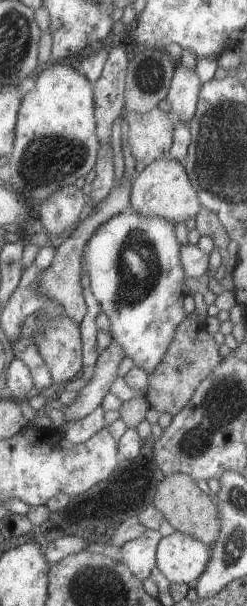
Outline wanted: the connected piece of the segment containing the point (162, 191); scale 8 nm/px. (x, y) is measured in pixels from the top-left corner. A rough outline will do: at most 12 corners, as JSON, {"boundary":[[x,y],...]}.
{"boundary":[[155,160],[132,181],[130,208],[173,226],[203,208],[183,163]]}

